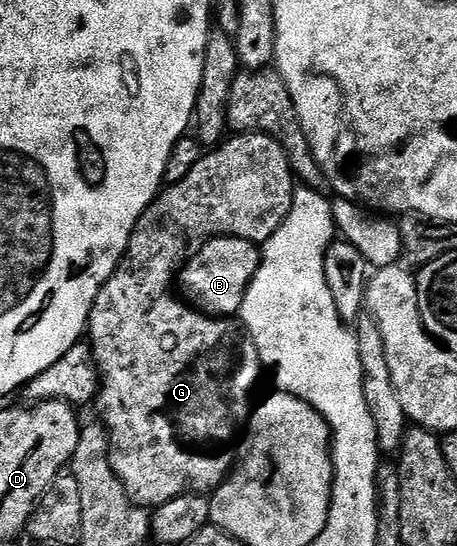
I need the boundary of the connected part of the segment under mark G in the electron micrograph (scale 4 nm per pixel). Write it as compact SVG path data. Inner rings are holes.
M236 133L231 137L225 138L219 145L211 148L207 153L201 154L198 165L194 165L194 169L190 169L190 173L186 173L186 177L182 177L182 181L165 186L157 195L156 200L145 209L140 220L136 222L136 231L130 237L128 248L124 250L124 256L121 257L120 264L116 266L113 275L102 285L102 289L92 306L92 311L88 314L86 339L92 342L90 359L98 376L98 390L94 400L94 408L96 407L97 413L100 414L101 420L99 419L99 422L108 435L110 469L116 474L130 501L145 509L161 507L189 493L211 493L228 478L230 468L234 463L232 442L235 441L236 434L238 434L238 439L242 428L250 418L250 412L254 407L252 390L255 389L260 375L262 376L260 358L255 353L240 355L240 335L242 339L242 331L231 318L206 315L203 311L187 305L185 302L181 301L179 303L168 292L171 287L174 287L174 278L177 276L178 268L185 258L184 250L188 247L188 239L207 241L209 239L231 237L262 245L275 233L278 225L282 225L282 221L286 221L286 213L290 213L294 176L292 167L288 164L288 154L285 153L284 147L278 140L259 133Z

